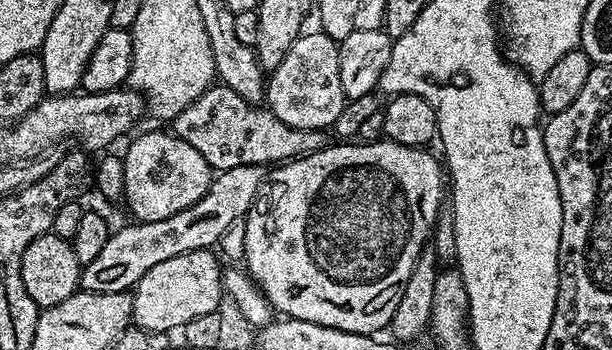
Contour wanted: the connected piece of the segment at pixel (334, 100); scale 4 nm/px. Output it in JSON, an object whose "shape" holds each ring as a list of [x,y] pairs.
{"shape":[[[320,31],[302,32],[295,44],[283,55],[283,63],[267,77],[267,108],[291,127],[328,130],[341,117],[347,98],[339,79],[338,42]]]}

